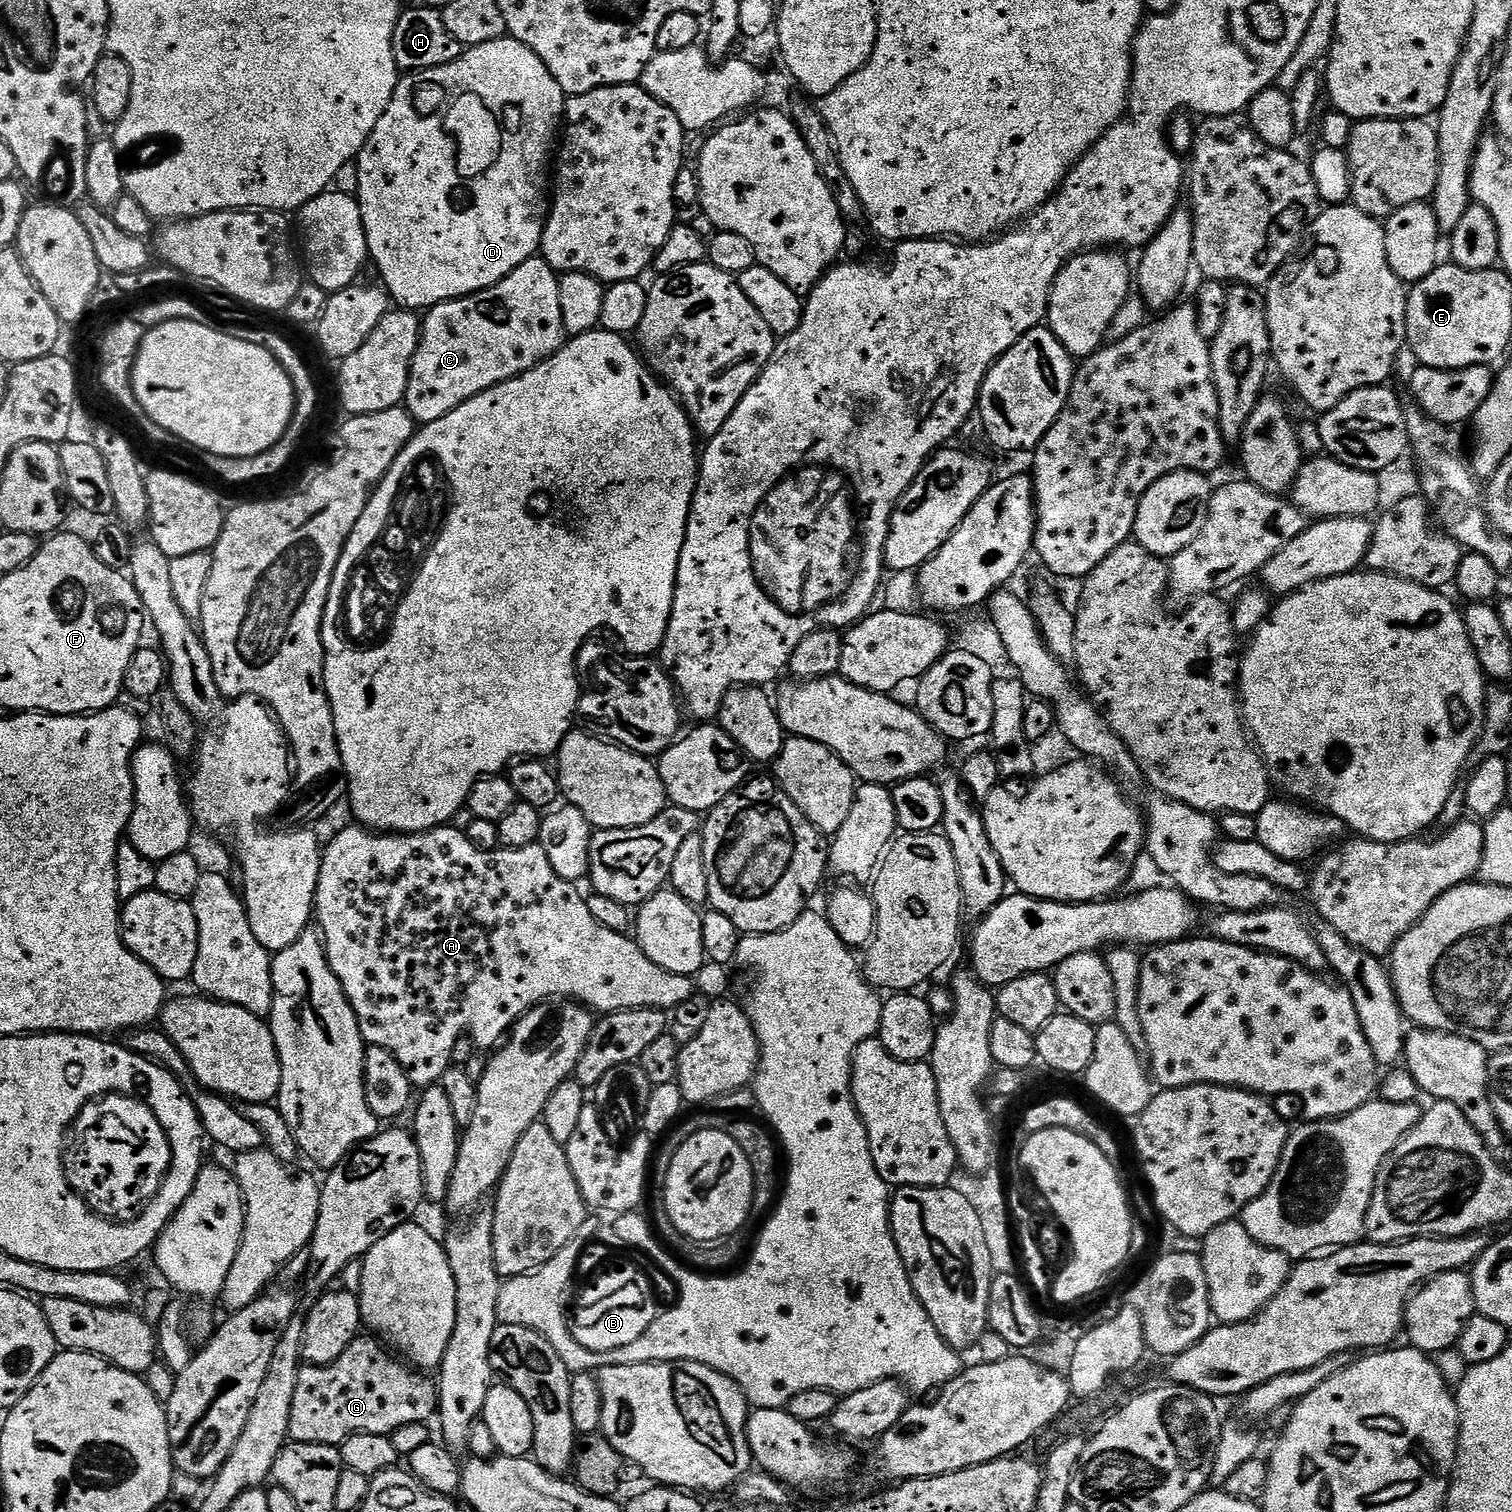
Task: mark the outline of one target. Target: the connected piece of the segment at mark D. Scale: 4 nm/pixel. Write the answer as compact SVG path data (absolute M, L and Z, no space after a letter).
M504 35L494 42L479 44L461 51L460 57L446 66L427 68L424 72L404 74L399 77L394 98L386 106L386 114L378 118L372 136L364 144L354 163L358 166L358 199L362 210L362 222L366 230L366 242L371 263L380 271L379 283L388 293L391 303L400 310L427 310L447 300L460 300L476 292L486 290L502 278L506 278L522 262L540 252L540 239L544 222L550 211L550 168L548 159L553 159L558 129L566 116L566 97L562 86L554 82L554 74L546 70L546 62L522 42Z

